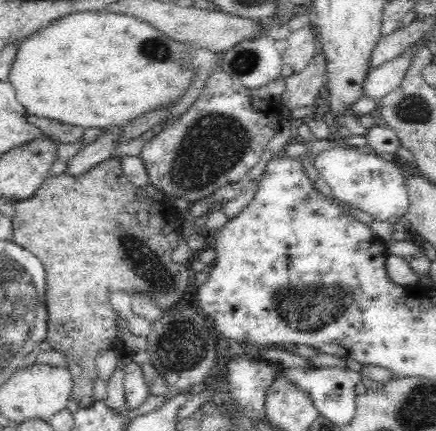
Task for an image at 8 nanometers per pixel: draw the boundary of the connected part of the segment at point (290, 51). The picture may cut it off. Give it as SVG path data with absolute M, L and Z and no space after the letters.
M313 25L303 26L291 32L286 39L288 48L281 55L281 77L284 79L305 69L317 55L319 45Z

